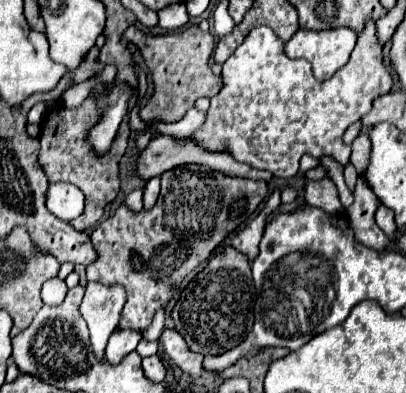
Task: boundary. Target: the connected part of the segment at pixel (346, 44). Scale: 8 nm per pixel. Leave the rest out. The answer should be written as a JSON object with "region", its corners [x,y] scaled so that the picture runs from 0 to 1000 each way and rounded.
{"region":[[[862,71],[823,76],[734,76],[704,107],[704,137],[714,148],[749,148],[768,163],[778,204],[808,204],[837,178],[877,112],[877,81]]]}

